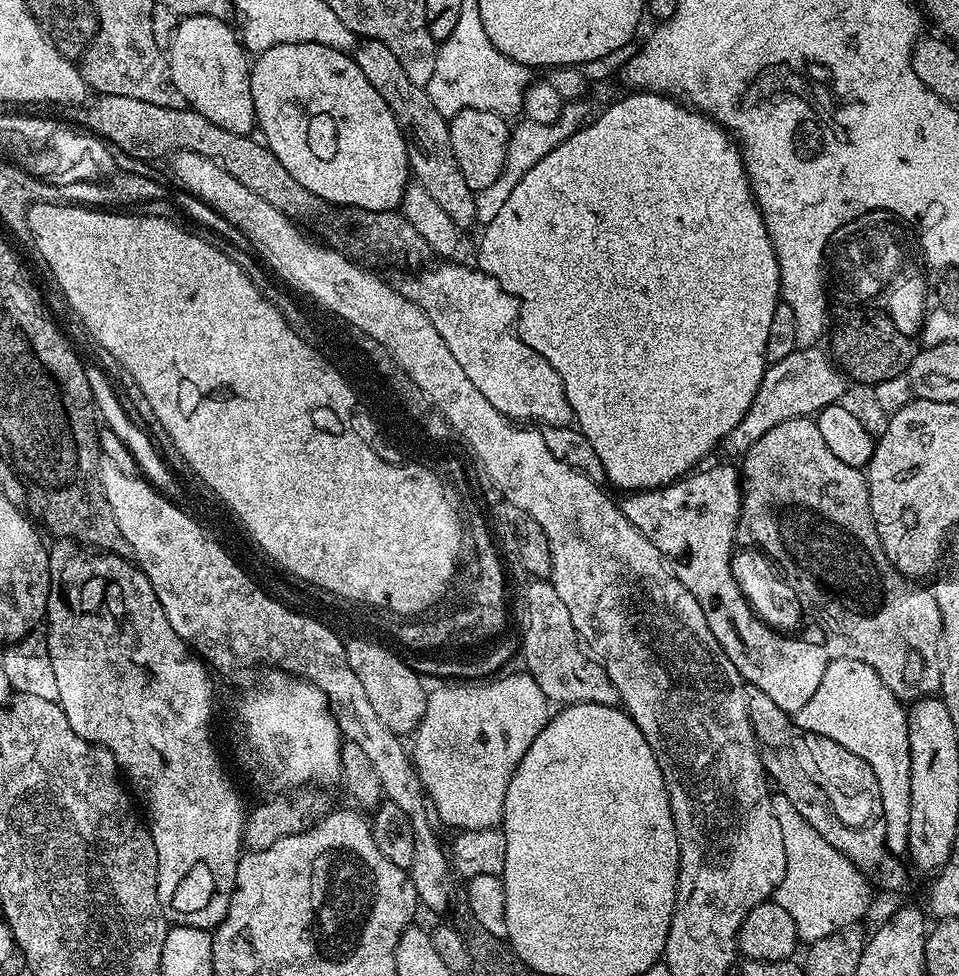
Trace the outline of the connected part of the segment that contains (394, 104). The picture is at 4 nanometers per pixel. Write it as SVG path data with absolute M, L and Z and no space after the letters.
M361 39L355 49L354 59L358 70L362 70L362 74L366 74L370 86L374 86L374 90L378 90L378 94L382 94L382 98L386 98L394 118L400 124L401 130L404 131L410 145L408 167L415 183L420 184L422 190L426 190L426 194L430 194L430 198L434 198L434 202L438 202L438 206L442 206L442 210L446 210L446 214L450 214L450 222L454 222L457 229L465 230L464 228L473 227L476 224L476 193L470 190L470 186L466 186L466 178L462 175L462 169L458 167L458 158L454 158L454 146L450 146L449 117L438 114L434 102L430 102L427 87L410 82L410 77L406 75L406 69L403 68L402 62L398 62L398 58L395 56L394 50L390 50L390 46L382 46L382 42L377 40Z

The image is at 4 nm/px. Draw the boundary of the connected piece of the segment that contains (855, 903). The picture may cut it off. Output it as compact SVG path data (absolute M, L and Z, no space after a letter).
M794 806L772 809L776 816L784 816L782 838L792 840L792 854L804 854L806 858L791 860L792 880L787 880L785 876L782 878L780 885L784 887L784 897L778 901L782 910L786 910L790 918L794 918L800 940L821 940L830 934L841 932L844 928L859 925L860 919L868 912L868 899L874 893L868 877L851 861L845 860L833 846L827 845L810 823L800 824L801 814L792 816Z

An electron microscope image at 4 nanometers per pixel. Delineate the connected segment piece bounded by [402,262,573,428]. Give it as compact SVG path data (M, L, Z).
M440 262L437 268L428 268L421 276L412 276L402 285L407 300L412 300L424 311L426 318L434 322L434 330L442 334L446 346L450 346L450 354L454 354L458 366L466 370L466 378L474 382L474 386L504 416L512 422L535 422L537 425L569 427L573 423L570 402L566 402L566 390L562 386L562 378L558 378L558 370L542 358L526 342L522 342L517 332L520 306L515 296L493 276L481 272L479 267L467 268L456 262Z

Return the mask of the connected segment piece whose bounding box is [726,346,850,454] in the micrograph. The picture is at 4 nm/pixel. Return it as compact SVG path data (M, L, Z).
M813 346L797 347L786 358L782 358L777 364L768 364L764 370L764 377L758 386L758 394L754 394L754 402L750 402L750 410L730 430L726 441L726 448L730 451L743 454L748 451L766 430L774 430L778 422L790 422L799 416L815 417L824 408L843 401L844 391L850 387L849 381L840 371L832 357L821 354Z

